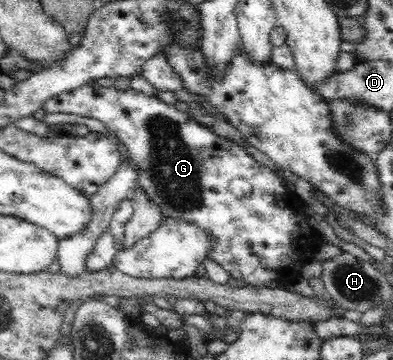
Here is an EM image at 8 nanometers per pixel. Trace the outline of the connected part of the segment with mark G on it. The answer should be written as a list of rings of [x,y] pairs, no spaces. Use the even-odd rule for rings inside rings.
[[[90,83],[48,99],[48,101],[44,102],[44,105],[41,108],[44,109],[46,114],[76,113],[76,115],[81,115],[82,117],[98,119],[98,121],[107,125],[109,131],[113,131],[119,141],[124,144],[126,149],[128,149],[130,159],[134,160],[136,168],[138,168],[138,171],[136,171],[135,187],[140,188],[140,190],[147,195],[147,198],[160,208],[160,211],[163,212],[163,218],[184,221],[185,223],[204,229],[211,242],[211,251],[207,252],[206,258],[210,258],[220,264],[230,274],[230,277],[233,277],[234,279],[244,279],[249,286],[266,286],[266,283],[270,283],[270,281],[278,281],[278,279],[282,279],[282,277],[288,277],[288,279],[294,278],[299,275],[300,269],[304,267],[308,261],[315,259],[317,251],[322,243],[325,242],[324,238],[319,235],[312,220],[308,219],[302,210],[302,200],[296,193],[292,193],[284,180],[276,176],[270,168],[260,164],[257,160],[254,160],[254,158],[252,158],[247,152],[246,148],[240,143],[219,136],[205,125],[202,125],[199,121],[195,120],[190,113],[183,112],[174,106],[162,102],[160,98],[150,98],[142,93],[130,90],[130,88],[126,91],[118,91],[114,87],[93,87],[92,83]],[[240,179],[246,181],[248,185],[246,185],[246,191],[238,191],[238,197],[236,197],[234,191],[231,191],[230,189],[232,189],[232,183],[234,183],[234,181],[240,181]]]

